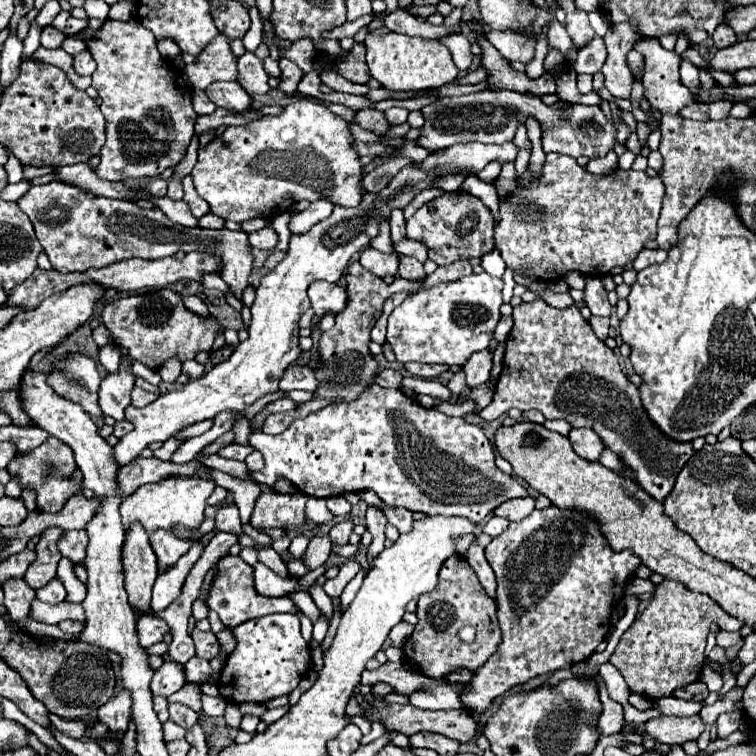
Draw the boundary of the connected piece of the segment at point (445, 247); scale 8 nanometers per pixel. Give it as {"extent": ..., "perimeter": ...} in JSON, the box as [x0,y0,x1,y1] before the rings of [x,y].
{"extent":[406,191,494,265],"perimeter":[[[466,191],[444,193],[420,207],[406,223],[406,235],[420,239],[428,247],[428,255],[436,265],[448,265],[458,259],[482,257],[494,249],[494,219],[490,209]]]}

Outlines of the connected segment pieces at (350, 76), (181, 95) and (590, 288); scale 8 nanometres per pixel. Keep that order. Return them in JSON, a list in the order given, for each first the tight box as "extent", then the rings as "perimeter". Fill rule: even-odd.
[{"extent":[334,43,372,85],"perimeter":[[[356,43],[356,45],[350,49],[348,57],[346,57],[344,61],[338,61],[338,63],[334,65],[334,69],[336,69],[342,77],[346,77],[348,81],[352,81],[352,83],[362,83],[362,85],[368,83],[372,77],[370,77],[368,67],[366,67],[364,53],[366,53],[366,47],[360,45],[360,43]]]},{"extent":[80,21,198,181],"perimeter":[[[106,21],[100,29],[86,27],[84,31],[80,31],[80,37],[96,61],[92,87],[102,99],[100,109],[106,117],[106,143],[100,153],[100,165],[94,169],[94,173],[106,181],[124,181],[154,177],[166,171],[168,167],[176,167],[186,155],[198,115],[192,109],[192,87],[184,81],[182,71],[174,69],[170,61],[166,61],[158,53],[154,33],[142,27],[140,23]]]},{"extent":[584,277,610,317],"perimeter":[[[586,277],[586,287],[584,287],[584,301],[592,315],[608,317],[610,315],[610,303],[608,303],[608,291],[604,289],[600,277]]]}]

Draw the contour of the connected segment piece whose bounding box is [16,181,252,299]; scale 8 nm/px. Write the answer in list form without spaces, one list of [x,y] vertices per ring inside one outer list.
[[[60,181],[34,185],[24,197],[20,197],[20,201],[16,201],[16,205],[30,217],[38,241],[42,243],[52,267],[60,273],[84,273],[132,257],[160,259],[176,255],[178,251],[190,253],[196,249],[220,249],[220,253],[224,253],[222,279],[234,297],[242,299],[242,291],[248,285],[252,261],[248,261],[248,249],[244,249],[244,245],[248,245],[248,233],[244,231],[182,227],[170,223],[160,209],[142,209],[130,201],[96,197]]]

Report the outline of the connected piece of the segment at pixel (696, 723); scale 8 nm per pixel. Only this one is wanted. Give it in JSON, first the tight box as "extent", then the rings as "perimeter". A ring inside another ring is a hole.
{"extent":[646,715,704,745],"perimeter":[[[700,715],[692,717],[658,717],[646,723],[646,735],[658,743],[682,745],[686,741],[696,741],[704,731],[704,721]]]}

